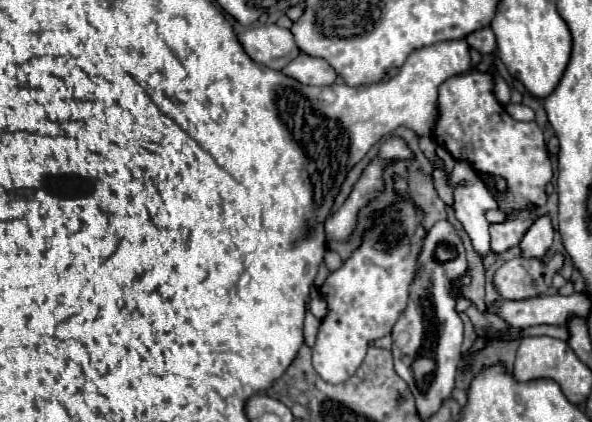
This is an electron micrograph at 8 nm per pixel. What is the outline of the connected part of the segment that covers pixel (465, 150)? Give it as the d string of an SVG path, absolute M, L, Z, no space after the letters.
M471 70L471 72L459 74L459 76L453 76L447 82L443 82L441 88L439 88L439 120L437 120L433 138L435 138L435 142L439 146L447 148L453 158L471 162L471 166L477 172L485 172L487 176L495 176L497 174L497 176L503 176L507 180L507 200L499 200L499 196L497 196L497 202L499 202L499 208L511 212L511 216L507 218L505 224L493 224L489 228L489 232L491 232L491 250L503 254L505 250L509 250L515 244L519 244L521 242L521 236L533 224L535 214L533 212L527 212L525 206L529 202L533 202L537 206L543 206L545 204L545 200L547 200L545 186L553 178L553 166L551 166L551 158L549 158L547 148L545 148L543 132L537 126L537 122L517 122L517 120L513 120L503 110L503 106L495 100L493 86L495 86L493 74L479 72L479 70Z

